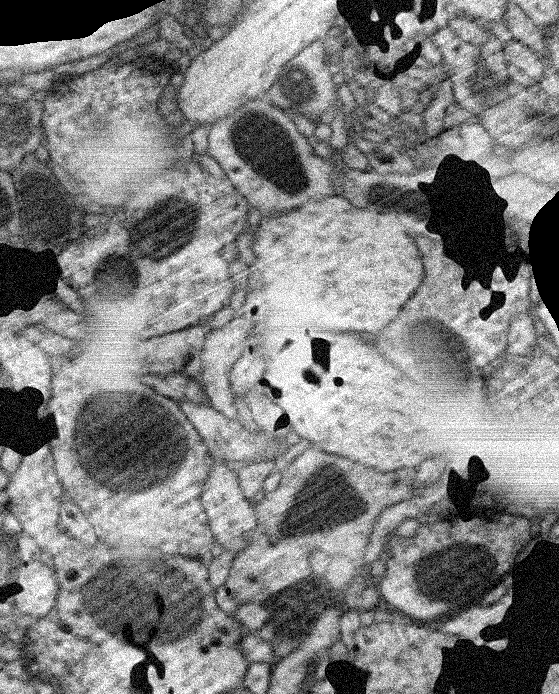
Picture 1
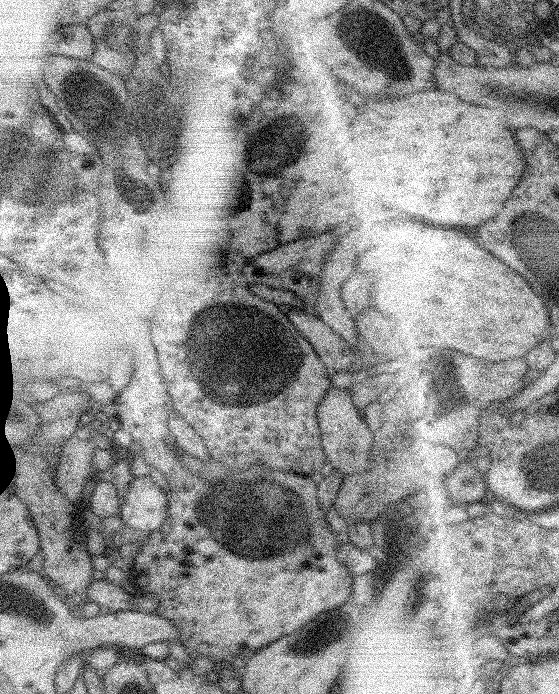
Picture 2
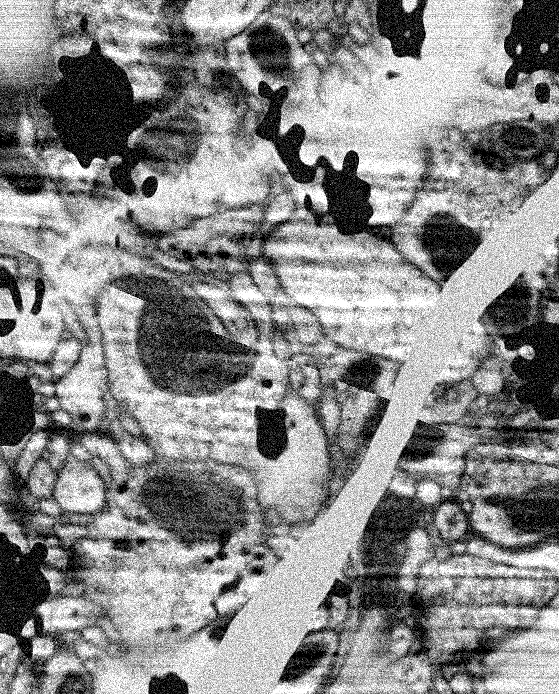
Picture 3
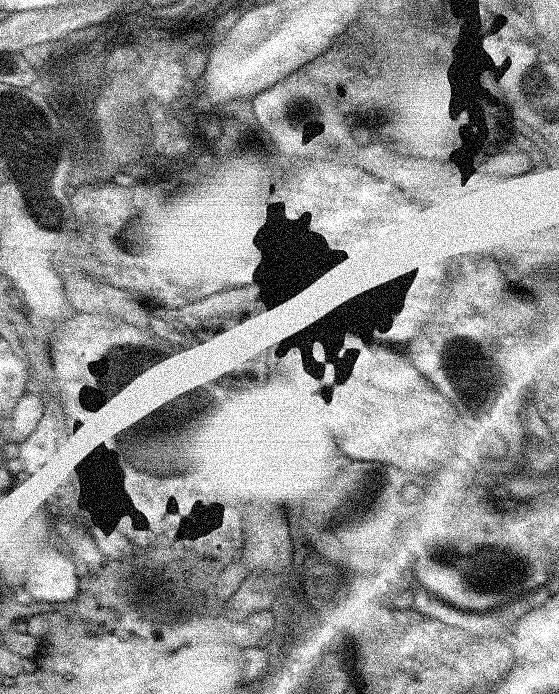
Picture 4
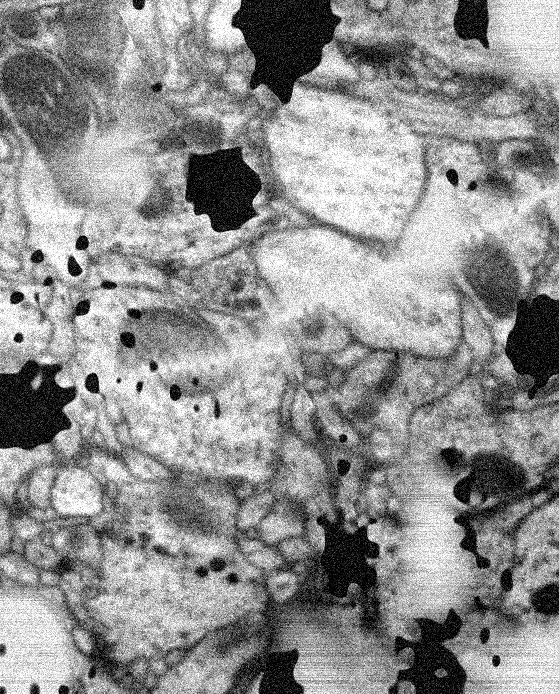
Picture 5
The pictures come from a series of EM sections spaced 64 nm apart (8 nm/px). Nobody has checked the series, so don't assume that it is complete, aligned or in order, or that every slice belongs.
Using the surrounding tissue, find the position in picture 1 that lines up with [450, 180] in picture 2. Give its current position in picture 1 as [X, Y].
[341, 287]

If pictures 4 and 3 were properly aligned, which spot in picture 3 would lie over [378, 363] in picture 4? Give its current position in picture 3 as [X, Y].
[358, 248]

